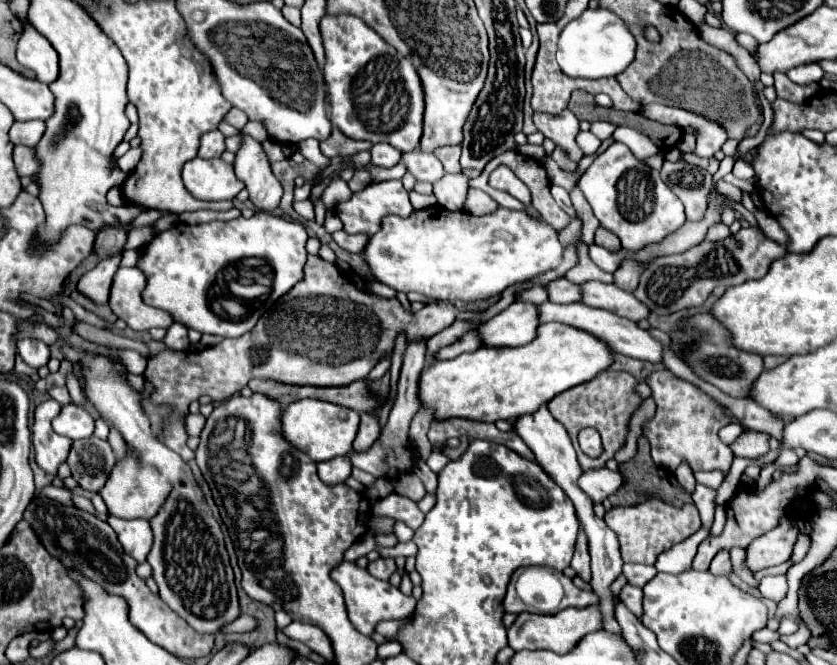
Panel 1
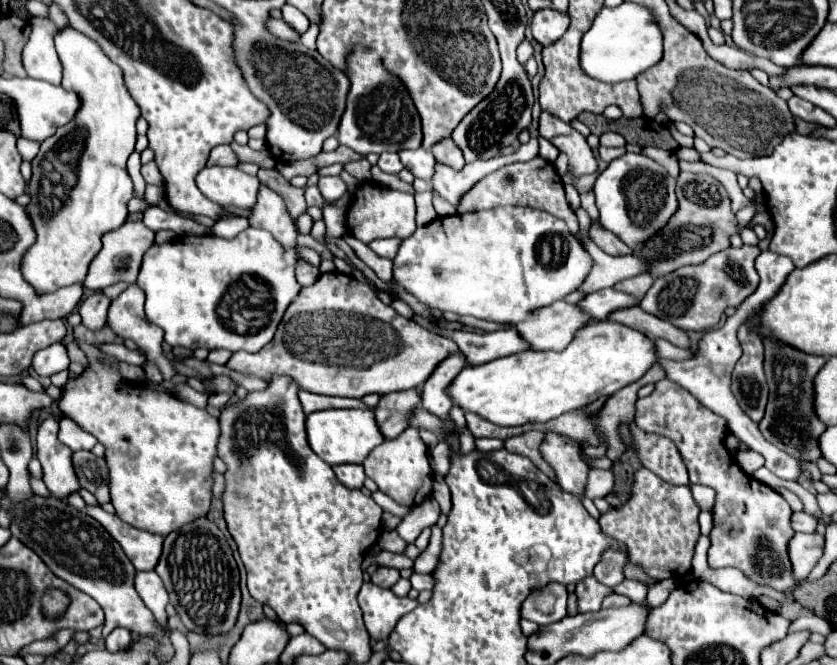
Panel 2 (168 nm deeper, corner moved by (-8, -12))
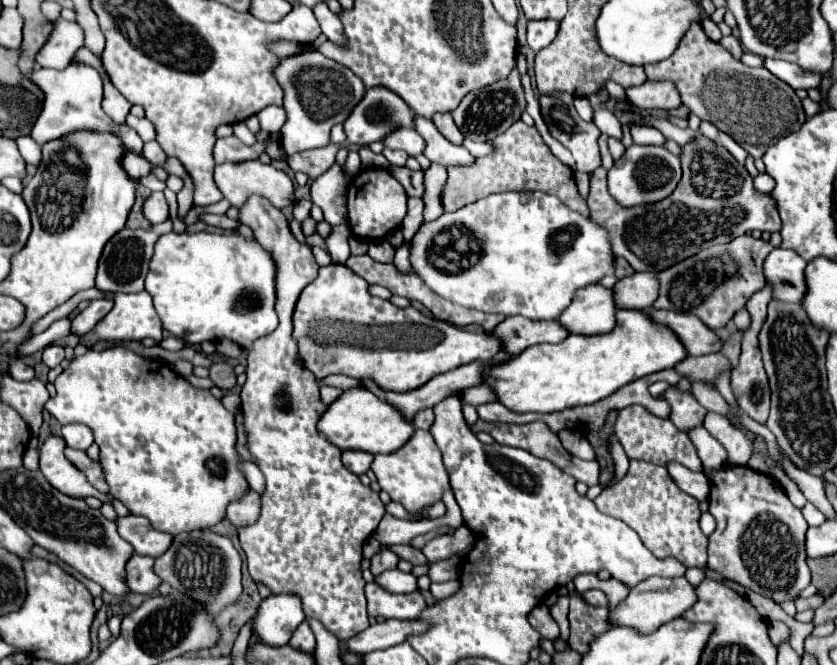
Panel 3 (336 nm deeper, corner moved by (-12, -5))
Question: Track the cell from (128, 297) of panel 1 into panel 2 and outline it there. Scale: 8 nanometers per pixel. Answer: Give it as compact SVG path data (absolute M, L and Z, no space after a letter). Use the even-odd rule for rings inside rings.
M129 286L127 290L123 290L123 292L119 294L119 298L113 300L113 304L111 304L111 308L109 308L109 316L107 316L107 326L109 326L119 338L123 338L123 340L129 338L129 340L133 340L133 342L145 352L147 360L153 362L153 364L161 370L163 382L169 382L169 380L177 374L177 370L173 368L171 360L163 356L163 350L161 350L163 332L161 332L161 328L157 328L155 324L151 324L151 322L147 320L145 312L143 312L143 302L145 302L143 290L141 290L139 286Z

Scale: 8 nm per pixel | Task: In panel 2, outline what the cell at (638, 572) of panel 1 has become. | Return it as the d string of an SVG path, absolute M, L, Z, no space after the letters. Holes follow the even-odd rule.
M623 580L621 584L617 584L617 588L613 588L613 592L625 594L629 600L643 602L645 596L647 596L647 586L645 584L639 584L635 580Z

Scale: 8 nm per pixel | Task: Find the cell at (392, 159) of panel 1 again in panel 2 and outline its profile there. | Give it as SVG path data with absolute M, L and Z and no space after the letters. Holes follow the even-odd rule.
M383 152L383 154L379 156L377 166L379 166L383 172L389 172L389 174L397 174L397 172L403 170L403 164L401 164L399 156L393 154L393 152Z

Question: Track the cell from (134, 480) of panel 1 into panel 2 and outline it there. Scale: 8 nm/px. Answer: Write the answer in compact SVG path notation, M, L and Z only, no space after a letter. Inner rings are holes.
M80 344L87 354L87 368L71 378L63 386L63 396L57 408L63 418L73 420L85 432L91 432L105 446L105 460L109 466L109 488L111 504L121 520L127 524L147 530L151 534L167 536L177 528L197 520L197 516L207 516L211 506L213 488L213 458L217 456L219 442L219 420L207 410L201 410L189 402L179 400L171 392L153 390L147 384L131 384L119 372L119 360L103 354L95 346Z

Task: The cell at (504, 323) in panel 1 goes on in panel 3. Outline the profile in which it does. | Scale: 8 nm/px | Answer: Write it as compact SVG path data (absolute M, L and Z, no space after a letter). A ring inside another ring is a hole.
M587 285L575 293L571 305L557 321L573 335L597 335L613 329L613 311L617 311L617 307L611 289Z

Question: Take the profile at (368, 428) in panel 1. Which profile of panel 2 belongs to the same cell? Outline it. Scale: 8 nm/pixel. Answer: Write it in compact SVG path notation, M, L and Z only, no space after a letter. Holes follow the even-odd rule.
M421 386L381 396L373 412L387 440L397 438L405 428L409 428L409 412L413 412L413 408L417 408L419 402L421 402Z

